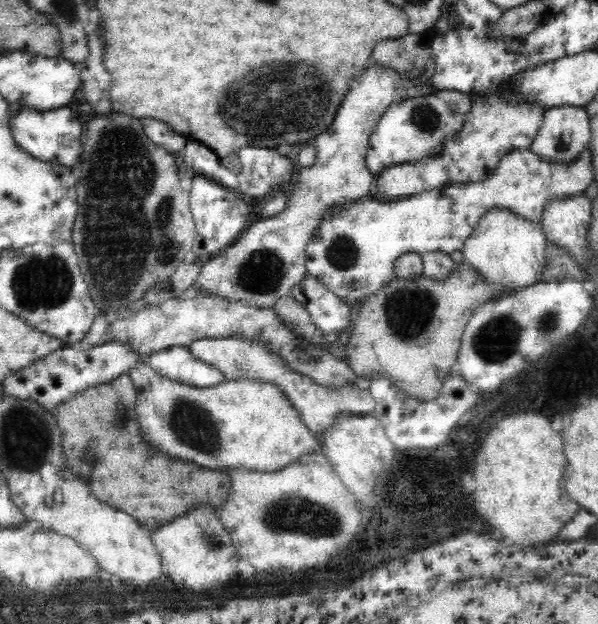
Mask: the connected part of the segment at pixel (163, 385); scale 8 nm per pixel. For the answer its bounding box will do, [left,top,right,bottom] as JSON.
[129,361,318,473]

